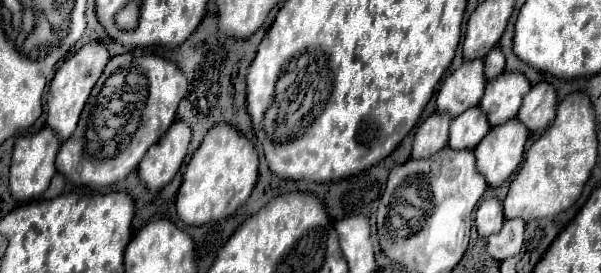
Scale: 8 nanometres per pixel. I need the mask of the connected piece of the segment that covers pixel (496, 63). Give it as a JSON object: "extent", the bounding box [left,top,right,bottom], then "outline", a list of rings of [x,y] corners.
{"extent":[484,45,504,79],"outline":[[[496,45],[496,47],[486,55],[484,63],[486,63],[484,73],[486,73],[488,79],[494,79],[496,75],[500,75],[500,73],[504,71],[504,53],[502,53],[502,49]]]}

